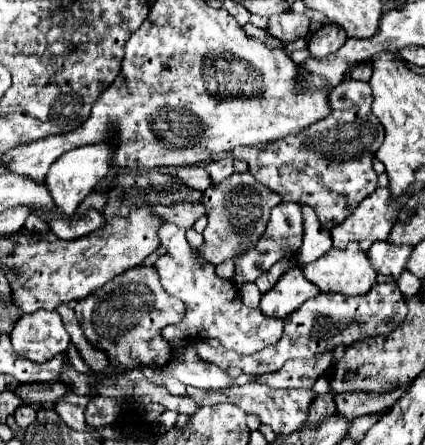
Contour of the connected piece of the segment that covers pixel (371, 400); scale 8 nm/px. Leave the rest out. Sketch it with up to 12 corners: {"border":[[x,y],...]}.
{"border":[[402,389],[394,393],[340,393],[340,415],[356,419],[380,413],[394,405]]}

